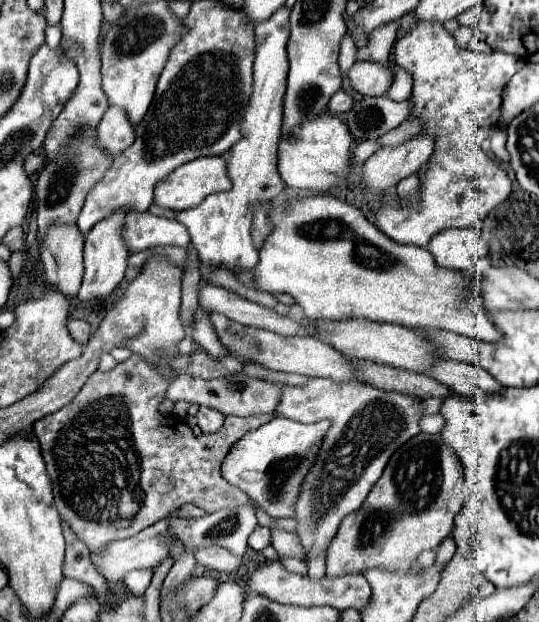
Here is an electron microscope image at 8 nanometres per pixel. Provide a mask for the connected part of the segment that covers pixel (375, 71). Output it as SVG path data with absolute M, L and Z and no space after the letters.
M355 62L347 76L363 96L383 96L393 84L393 70L381 62Z

